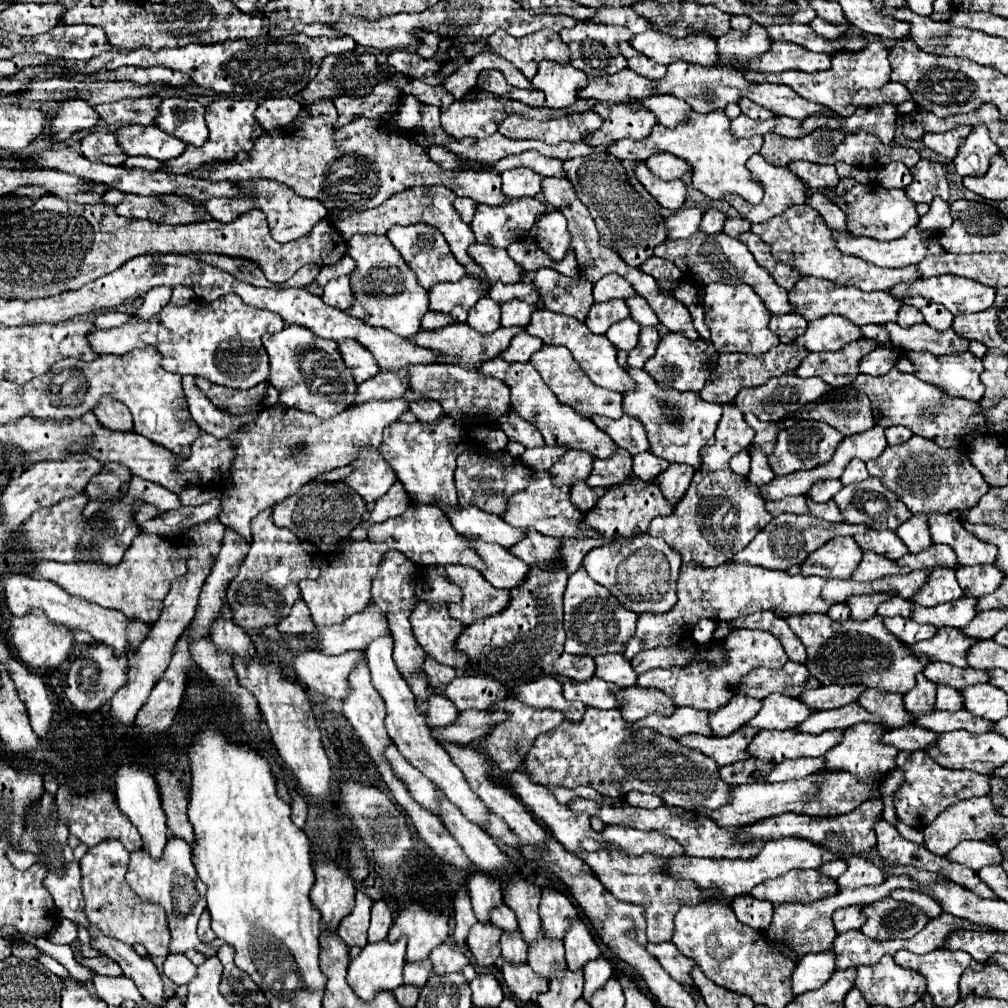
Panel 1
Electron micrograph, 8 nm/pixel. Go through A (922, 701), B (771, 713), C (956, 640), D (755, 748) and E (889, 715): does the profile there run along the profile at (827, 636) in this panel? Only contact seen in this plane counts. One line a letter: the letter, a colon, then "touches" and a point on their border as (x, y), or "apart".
A: touches (914, 684)
B: apart
C: touches (917, 656)
D: apart
E: touches (884, 690)

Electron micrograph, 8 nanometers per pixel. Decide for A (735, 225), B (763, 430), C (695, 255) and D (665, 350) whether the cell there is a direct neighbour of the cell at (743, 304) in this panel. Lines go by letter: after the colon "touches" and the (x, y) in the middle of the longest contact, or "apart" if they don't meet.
A: apart
B: apart
C: touches (745, 284)
D: touches (714, 347)

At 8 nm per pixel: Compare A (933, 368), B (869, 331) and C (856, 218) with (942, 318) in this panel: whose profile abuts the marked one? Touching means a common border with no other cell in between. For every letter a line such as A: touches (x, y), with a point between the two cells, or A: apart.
A: apart
B: apart
C: apart

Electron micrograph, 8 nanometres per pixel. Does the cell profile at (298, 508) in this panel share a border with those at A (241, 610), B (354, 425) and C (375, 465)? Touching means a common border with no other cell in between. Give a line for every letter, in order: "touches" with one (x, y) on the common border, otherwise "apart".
A: touches (289, 529)
B: touches (294, 492)
C: touches (355, 492)

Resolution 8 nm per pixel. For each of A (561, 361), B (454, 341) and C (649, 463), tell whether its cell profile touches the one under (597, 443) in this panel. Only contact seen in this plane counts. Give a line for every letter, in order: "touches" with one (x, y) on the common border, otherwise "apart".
A: touches (555, 394)
B: touches (485, 359)
C: apart

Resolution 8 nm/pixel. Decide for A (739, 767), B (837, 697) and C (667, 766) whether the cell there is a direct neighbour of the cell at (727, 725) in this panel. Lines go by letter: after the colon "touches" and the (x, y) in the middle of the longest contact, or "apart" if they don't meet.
A: apart
B: apart
C: apart

